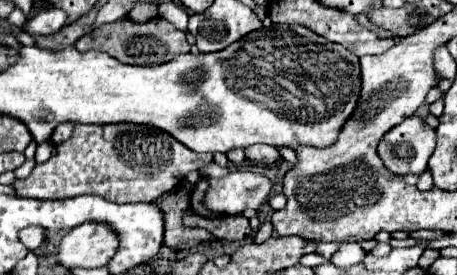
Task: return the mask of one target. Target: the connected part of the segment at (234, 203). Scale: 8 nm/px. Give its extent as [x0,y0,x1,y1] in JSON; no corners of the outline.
[191,170,273,218]

